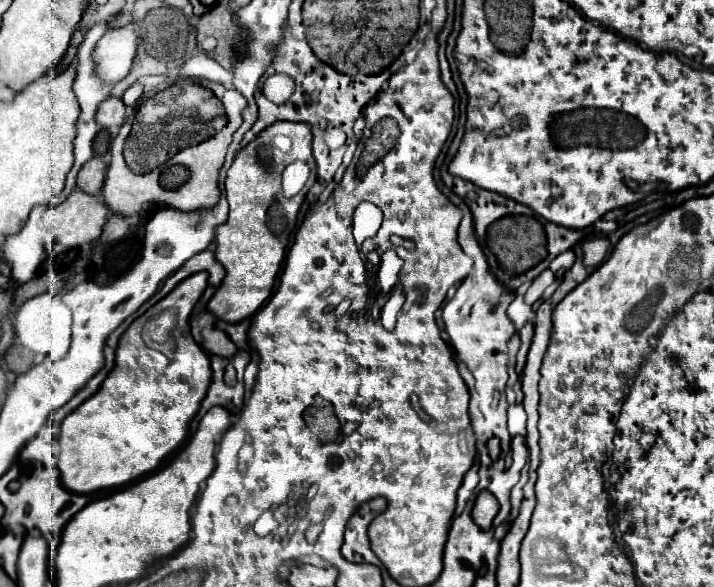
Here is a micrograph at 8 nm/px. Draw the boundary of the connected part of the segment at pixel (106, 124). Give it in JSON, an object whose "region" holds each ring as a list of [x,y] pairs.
{"region":[[[108,97],[106,101],[100,103],[98,113],[96,113],[96,121],[106,131],[120,129],[124,123],[124,111],[126,111],[126,105],[118,97]]]}

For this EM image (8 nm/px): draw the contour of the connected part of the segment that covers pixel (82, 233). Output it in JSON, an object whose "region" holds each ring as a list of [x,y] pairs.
{"region":[[[74,189],[64,203],[46,209],[44,223],[62,247],[72,249],[96,241],[102,233],[106,217],[108,207],[98,201],[98,197]]]}

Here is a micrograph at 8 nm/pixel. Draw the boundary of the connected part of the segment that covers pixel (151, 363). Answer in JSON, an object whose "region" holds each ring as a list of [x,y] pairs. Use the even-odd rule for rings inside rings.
{"region":[[[206,271],[194,273],[188,279],[184,279],[162,301],[158,301],[144,315],[140,315],[120,337],[120,343],[116,349],[116,365],[108,373],[100,389],[62,421],[62,431],[58,437],[58,445],[60,445],[58,469],[60,469],[62,485],[68,491],[86,495],[86,493],[94,493],[100,489],[122,487],[128,481],[134,481],[154,471],[158,463],[184,441],[190,421],[198,413],[200,403],[210,385],[210,359],[190,333],[190,313],[206,287],[208,287],[208,273]],[[168,309],[174,309],[178,315],[178,341],[176,341],[178,349],[174,351],[172,357],[166,357],[164,353],[146,347],[146,343],[142,341],[144,323]]]}

